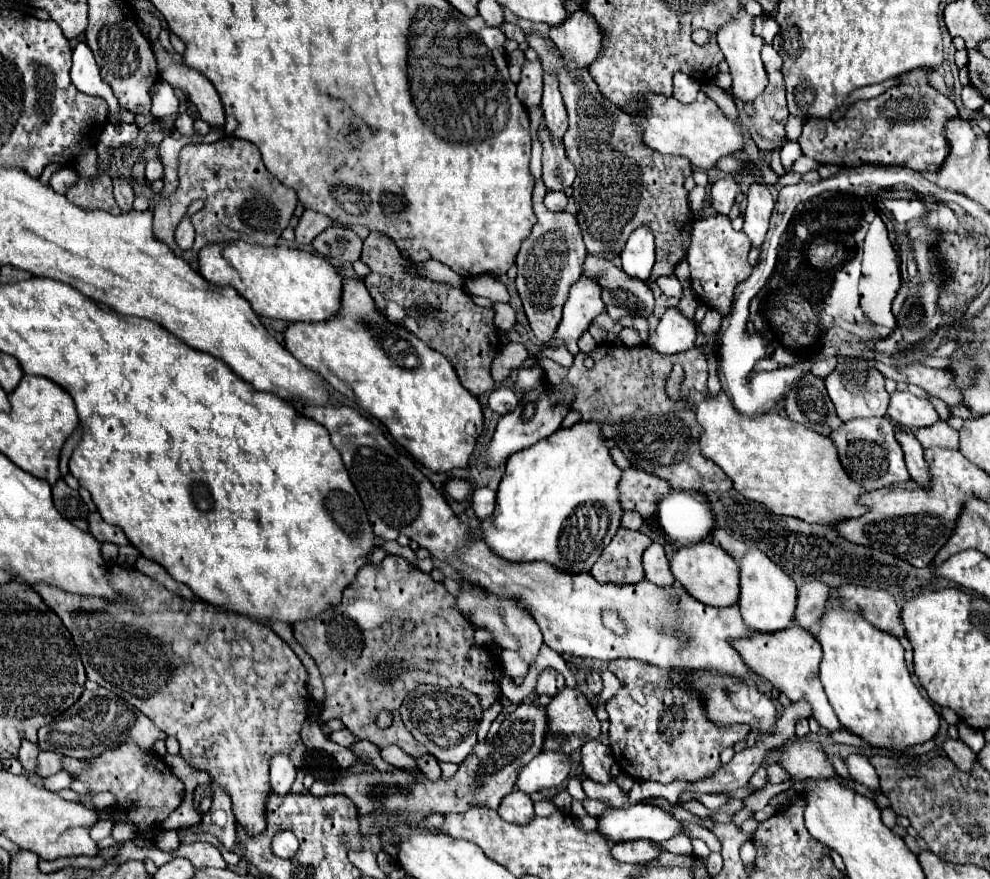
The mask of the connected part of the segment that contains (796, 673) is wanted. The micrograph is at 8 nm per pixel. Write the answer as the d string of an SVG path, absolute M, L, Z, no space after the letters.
M793 625L789 629L777 631L777 633L755 633L749 639L741 639L741 641L733 641L733 647L741 653L741 659L761 677L765 677L773 687L777 687L783 695L789 697L791 703L799 703L799 701L807 701L813 709L813 719L819 723L819 727L827 729L829 733L845 729L833 707L829 705L825 691L819 683L819 663L821 663L821 647L817 645L817 639Z

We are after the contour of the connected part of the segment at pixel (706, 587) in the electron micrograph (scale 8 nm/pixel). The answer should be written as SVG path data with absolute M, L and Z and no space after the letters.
M701 541L697 545L681 547L679 551L675 551L671 559L671 573L675 581L679 581L691 597L695 597L705 605L725 607L737 603L737 593L739 593L737 561L709 541Z

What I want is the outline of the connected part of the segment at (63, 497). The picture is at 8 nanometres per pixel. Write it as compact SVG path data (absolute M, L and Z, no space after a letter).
M59 479L53 485L53 503L55 503L57 511L67 521L71 521L73 525L77 525L83 531L89 529L89 523L87 523L89 509L87 509L87 505L83 503L83 499L81 499L81 495L77 491L73 491L71 487L67 487L67 483L63 479Z

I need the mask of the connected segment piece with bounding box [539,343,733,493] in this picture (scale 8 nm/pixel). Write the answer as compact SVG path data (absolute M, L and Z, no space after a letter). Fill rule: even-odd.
M605 343L595 349L595 357L593 352L589 356L595 361L593 369L585 369L583 359L587 355L581 353L575 357L575 363L569 369L551 359L539 359L551 387L573 389L575 397L571 401L571 409L581 413L581 421L599 423L603 435L615 441L633 467L665 479L673 491L691 489L697 493L723 493L733 487L731 479L713 461L699 453L701 427L691 405L685 401L689 387L703 393L707 391L707 361L701 349L695 347L673 357L657 357L657 353L649 351L645 345L617 347ZM673 363L681 363L685 369L679 401L673 401L665 391Z

